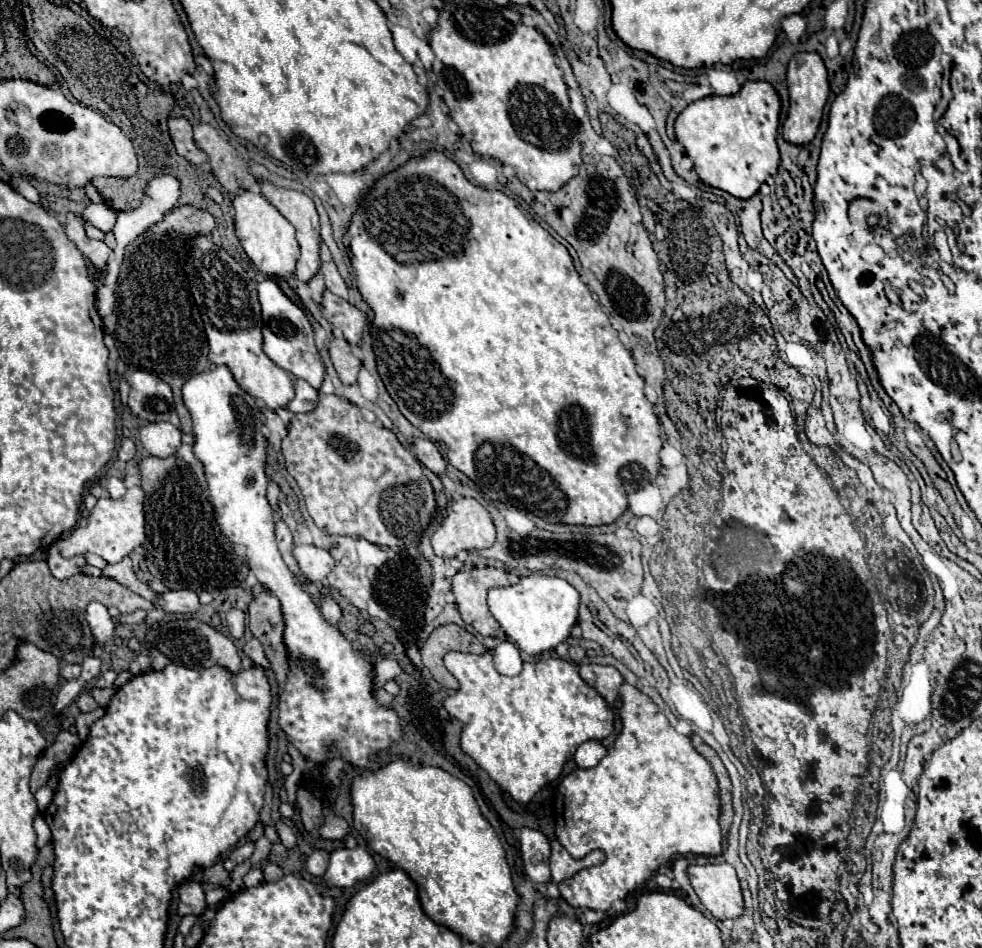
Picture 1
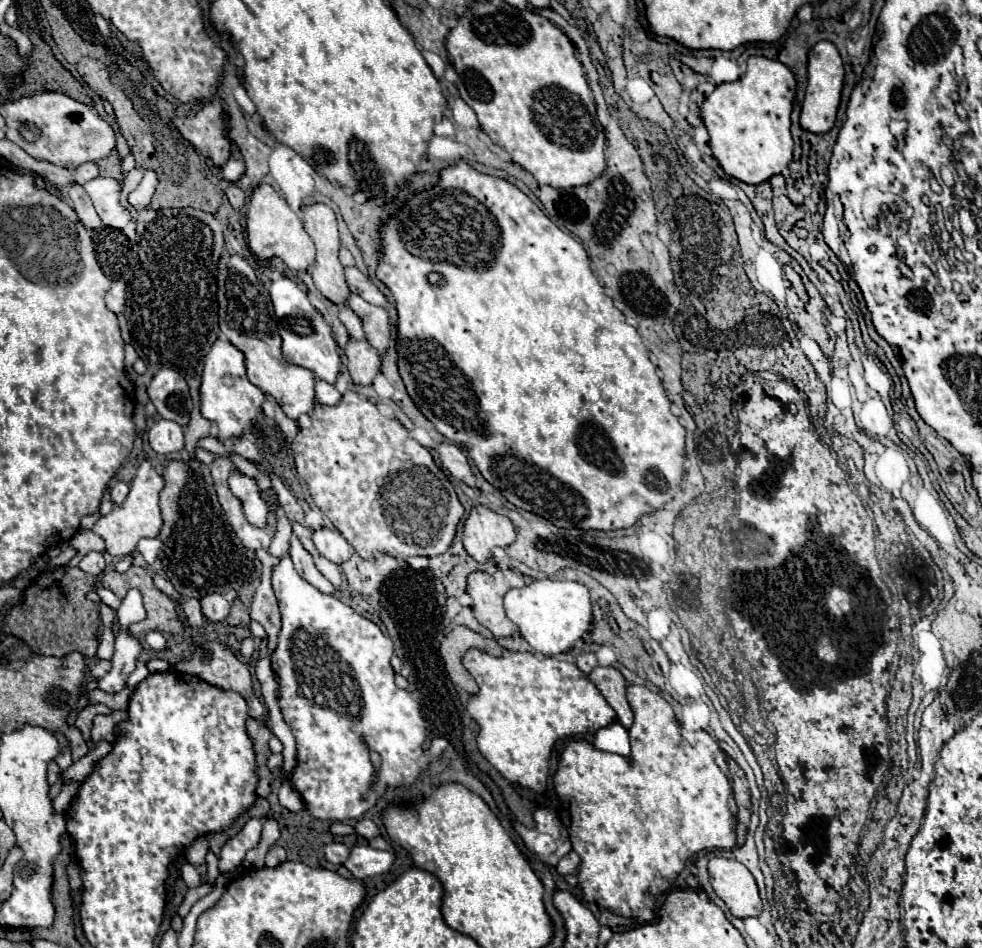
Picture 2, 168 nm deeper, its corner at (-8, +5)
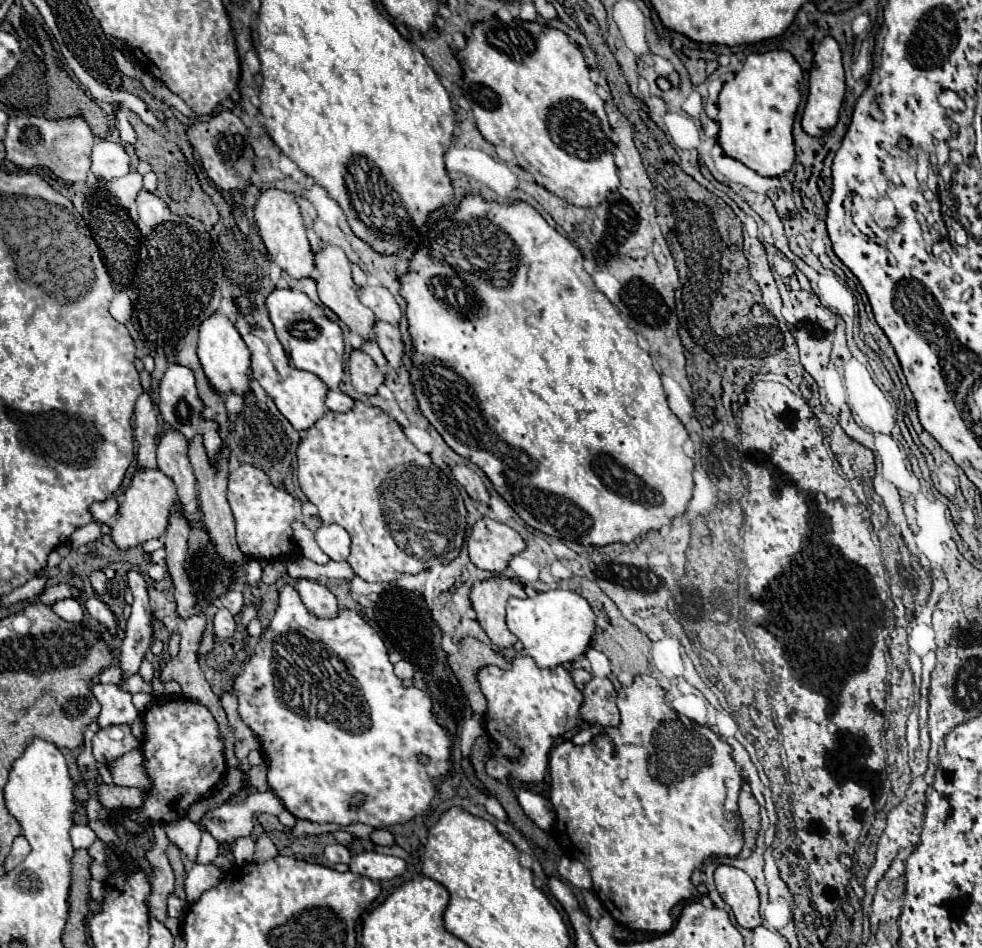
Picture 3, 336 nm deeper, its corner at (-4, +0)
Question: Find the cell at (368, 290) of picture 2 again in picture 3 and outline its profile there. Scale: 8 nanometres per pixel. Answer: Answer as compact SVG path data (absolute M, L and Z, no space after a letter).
M362 287L360 289L360 301L374 311L374 315L380 321L398 325L402 319L400 305L396 303L394 295L386 287Z

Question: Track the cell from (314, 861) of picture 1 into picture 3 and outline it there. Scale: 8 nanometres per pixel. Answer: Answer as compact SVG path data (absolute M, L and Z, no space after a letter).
M340 843L328 845L324 849L324 855L328 857L330 863L350 863L350 851L344 845L340 845Z

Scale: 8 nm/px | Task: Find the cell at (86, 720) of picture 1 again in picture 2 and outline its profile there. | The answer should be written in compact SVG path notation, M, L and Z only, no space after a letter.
M114 710L112 714L100 714L94 718L94 728L92 728L92 740L114 740L114 728L118 722L122 722L126 718L126 712L122 710Z

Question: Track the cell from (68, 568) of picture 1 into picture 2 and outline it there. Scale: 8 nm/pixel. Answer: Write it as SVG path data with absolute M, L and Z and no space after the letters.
M88 552L80 564L78 564L80 570L88 572L88 574L94 574L94 576L100 576L106 568L106 560L104 560L104 554L102 552Z

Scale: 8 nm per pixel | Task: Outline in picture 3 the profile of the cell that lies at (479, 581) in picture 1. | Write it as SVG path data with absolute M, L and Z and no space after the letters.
M492 577L492 579L480 581L472 587L472 593L470 593L478 623L492 639L492 643L500 649L512 647L516 643L516 637L508 631L504 621L504 607L510 597L524 599L526 593L520 583L514 583L508 577Z

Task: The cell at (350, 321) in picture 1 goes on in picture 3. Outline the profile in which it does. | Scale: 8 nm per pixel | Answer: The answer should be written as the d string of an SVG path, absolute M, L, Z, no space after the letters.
M376 321L374 323L374 337L376 337L376 343L380 345L380 349L384 351L390 367L394 367L394 369L400 367L402 359L404 359L404 343L402 343L400 329L390 323Z

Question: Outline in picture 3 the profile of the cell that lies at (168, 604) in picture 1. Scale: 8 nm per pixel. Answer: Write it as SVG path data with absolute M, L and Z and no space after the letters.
M220 607L214 617L214 631L218 639L228 639L236 633L236 621L226 607Z

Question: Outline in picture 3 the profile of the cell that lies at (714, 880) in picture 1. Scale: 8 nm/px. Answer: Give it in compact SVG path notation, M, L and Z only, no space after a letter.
M720 865L714 873L714 879L720 897L732 907L736 921L746 929L758 927L762 923L758 913L760 901L752 879L748 879L744 871L730 865Z

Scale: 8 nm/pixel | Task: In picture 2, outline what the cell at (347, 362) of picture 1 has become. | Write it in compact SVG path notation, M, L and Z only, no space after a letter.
M356 338L348 340L344 352L354 384L372 384L372 378L380 372L380 354L366 340Z

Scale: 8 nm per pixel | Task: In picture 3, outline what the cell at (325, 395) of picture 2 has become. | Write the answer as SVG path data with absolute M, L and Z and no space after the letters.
M328 391L326 407L330 411L350 411L354 407L354 399L348 397L346 393L340 393L340 391Z

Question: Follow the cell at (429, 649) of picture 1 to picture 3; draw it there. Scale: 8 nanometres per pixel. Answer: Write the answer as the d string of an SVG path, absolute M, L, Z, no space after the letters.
M464 637L458 645L458 653L448 657L448 663L464 691L464 695L470 701L470 707L474 713L486 713L486 699L484 699L484 709L482 709L482 691L476 679L476 673L482 667L488 665L502 665L502 669L508 669L510 663L496 653L490 645L484 645L482 641L474 639L474 637Z

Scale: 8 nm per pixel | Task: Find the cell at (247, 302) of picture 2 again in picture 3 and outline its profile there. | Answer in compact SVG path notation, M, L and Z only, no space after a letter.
M240 297L236 301L236 305L238 305L236 327L242 335L242 339L246 341L246 347L252 353L254 379L258 379L258 383L264 387L264 391L274 399L278 411L292 423L292 427L296 431L310 429L328 411L324 405L324 395L328 393L328 387L322 383L322 379L318 375L290 367L284 347L276 339L276 333L274 333L274 327L270 323L268 315L266 315L266 319L262 319L262 311L250 309L250 301L246 297Z

